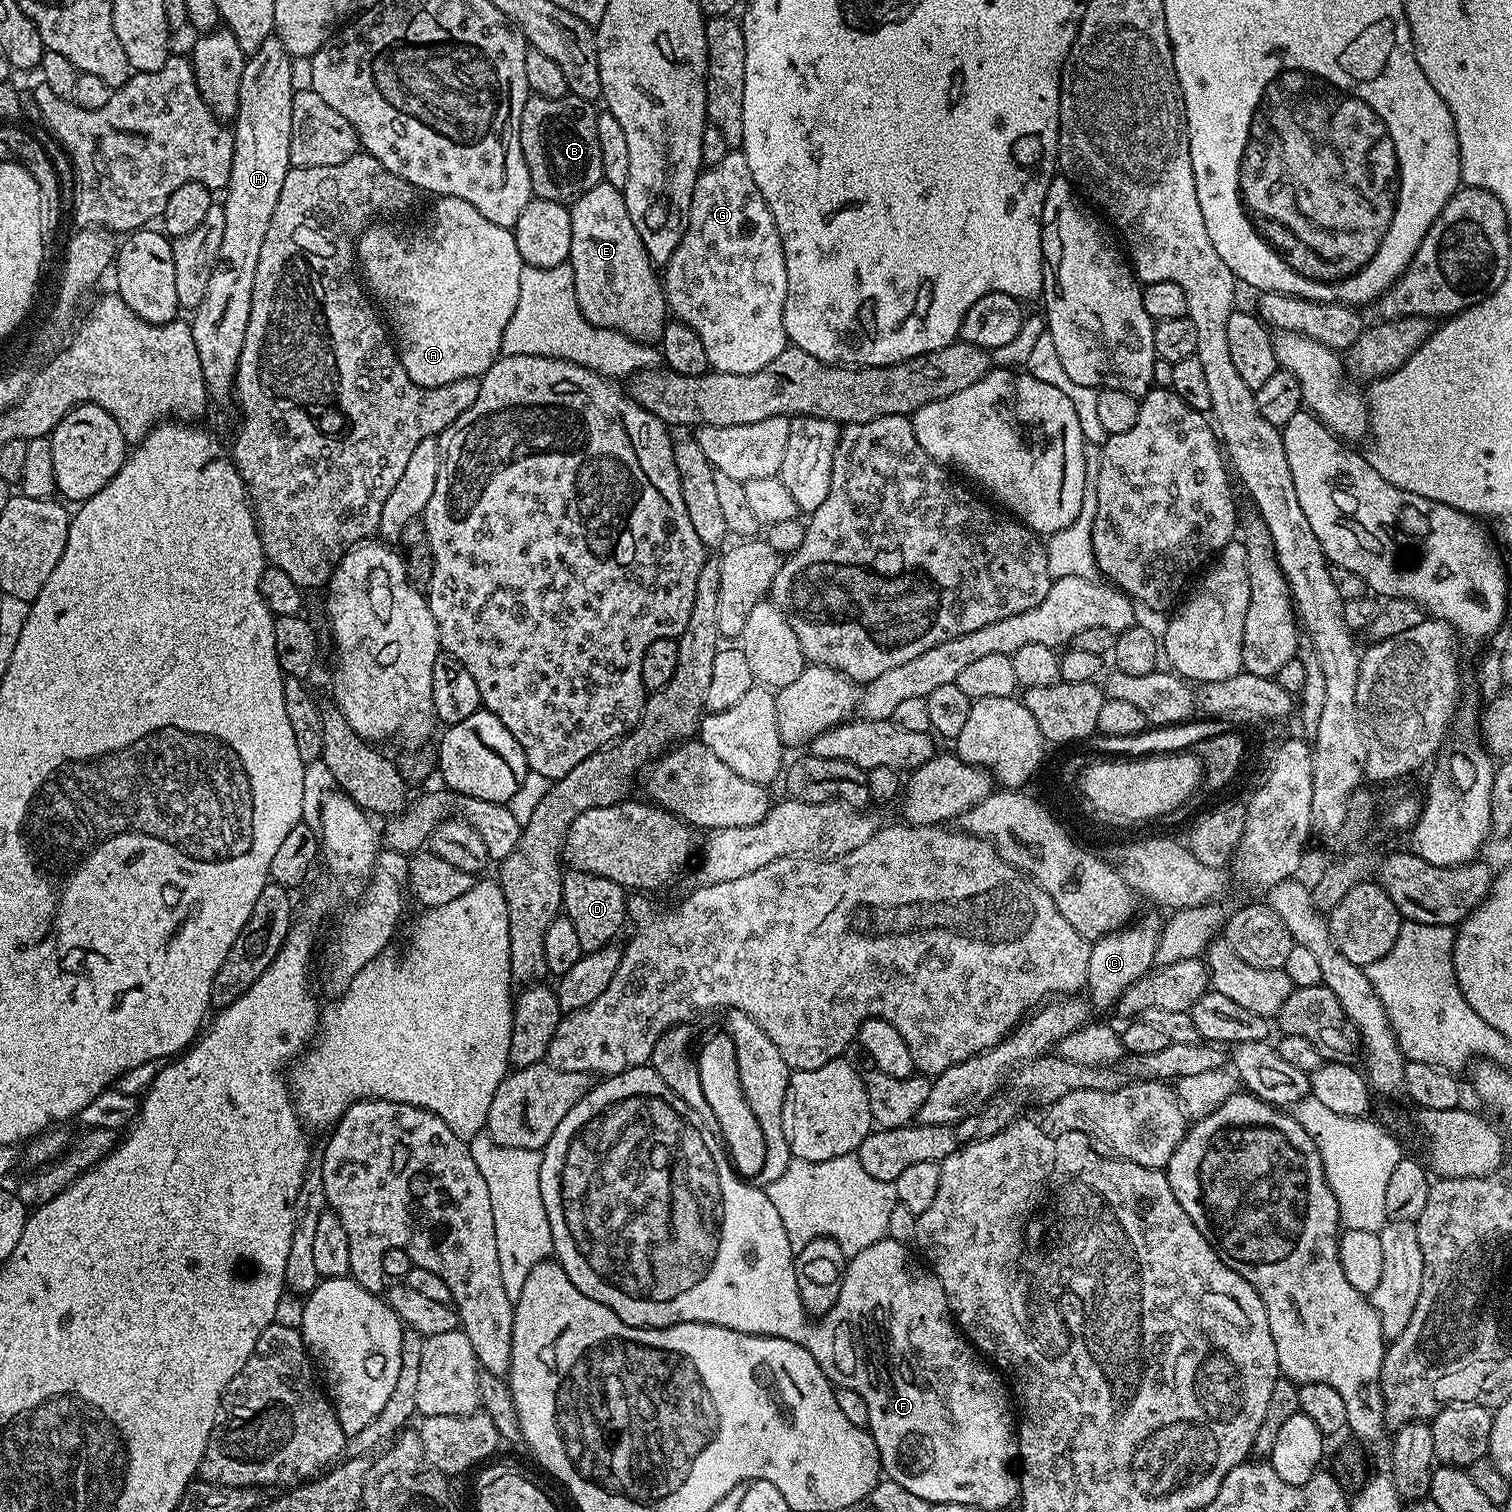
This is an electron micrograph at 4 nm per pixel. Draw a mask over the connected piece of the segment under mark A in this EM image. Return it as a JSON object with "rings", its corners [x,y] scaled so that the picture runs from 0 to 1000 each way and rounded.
{"rings":[[[292,130],[288,134],[280,148],[275,151],[247,147],[235,160],[237,182],[243,192],[254,200],[253,208],[261,220],[266,242],[280,257],[317,250],[329,237],[335,213],[337,213],[340,202],[343,202],[344,182],[348,176],[343,168],[339,151],[327,149],[324,144],[319,144],[306,131]]]}

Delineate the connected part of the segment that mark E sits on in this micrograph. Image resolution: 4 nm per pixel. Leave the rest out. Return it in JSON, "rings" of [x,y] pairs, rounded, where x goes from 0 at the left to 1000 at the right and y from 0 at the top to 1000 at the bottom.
{"rings":[[[397,120],[388,128],[385,128],[378,136],[377,140],[380,146],[380,152],[377,155],[376,173],[380,179],[380,192],[385,208],[393,216],[405,217],[425,228],[436,226],[439,220],[440,210],[442,208],[439,197],[439,189],[435,182],[435,175],[427,168],[419,147],[417,147],[417,139],[414,139],[413,128],[409,124]]]}

